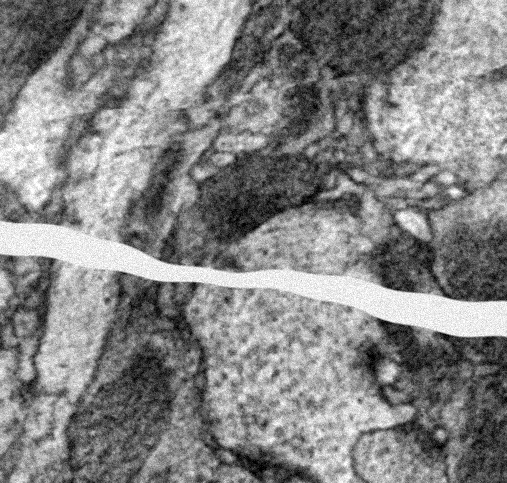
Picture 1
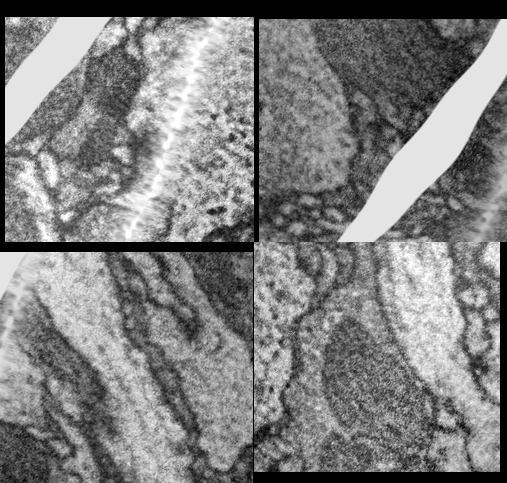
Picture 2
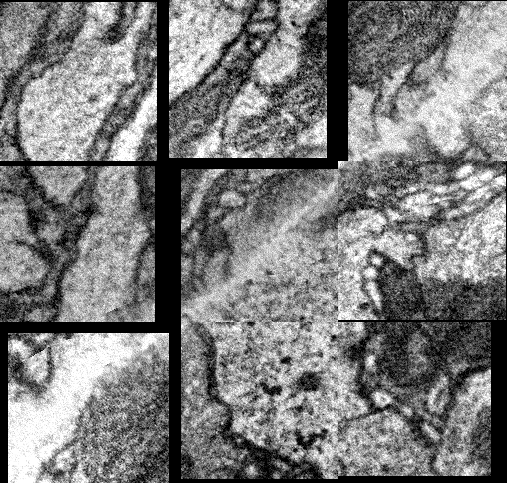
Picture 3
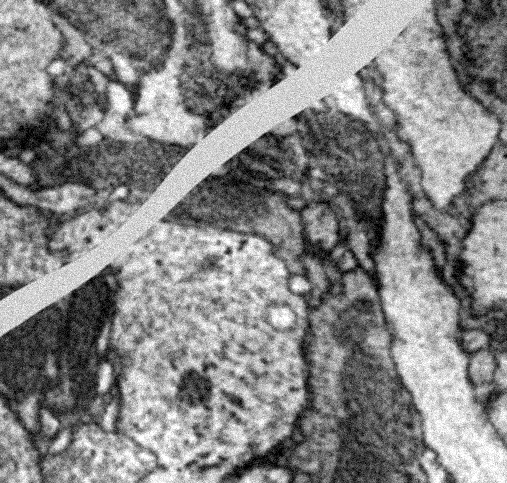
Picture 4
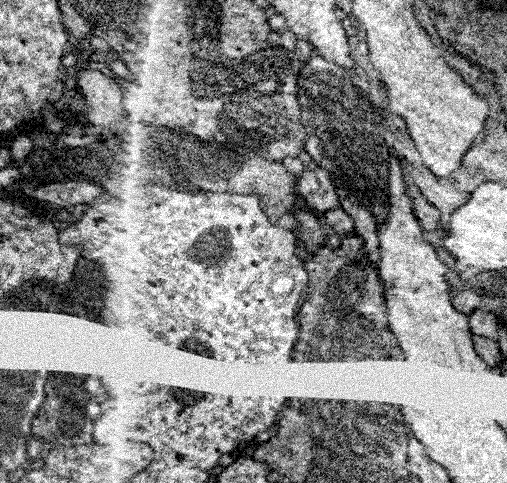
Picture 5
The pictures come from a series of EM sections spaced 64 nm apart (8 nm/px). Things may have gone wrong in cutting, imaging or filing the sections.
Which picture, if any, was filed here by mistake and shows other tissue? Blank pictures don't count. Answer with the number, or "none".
none

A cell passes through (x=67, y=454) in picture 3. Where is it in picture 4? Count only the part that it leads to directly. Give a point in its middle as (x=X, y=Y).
(x=439, y=479)

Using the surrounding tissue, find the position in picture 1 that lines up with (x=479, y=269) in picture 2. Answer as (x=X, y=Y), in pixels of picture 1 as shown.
(x=22, y=308)

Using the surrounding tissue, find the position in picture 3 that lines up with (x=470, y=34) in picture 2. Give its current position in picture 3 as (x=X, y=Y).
(x=286, y=4)

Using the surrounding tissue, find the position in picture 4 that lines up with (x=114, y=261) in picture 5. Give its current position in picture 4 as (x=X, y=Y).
(x=108, y=281)

